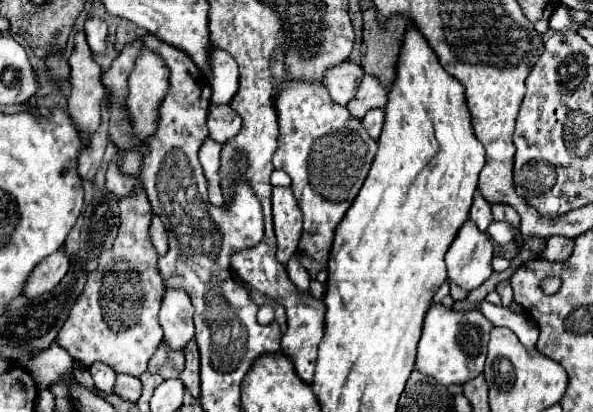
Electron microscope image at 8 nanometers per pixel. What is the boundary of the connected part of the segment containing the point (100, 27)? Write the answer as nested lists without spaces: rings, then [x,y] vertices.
[[[88,17],[86,19],[86,37],[90,49],[100,55],[106,49],[106,21],[100,17]]]

